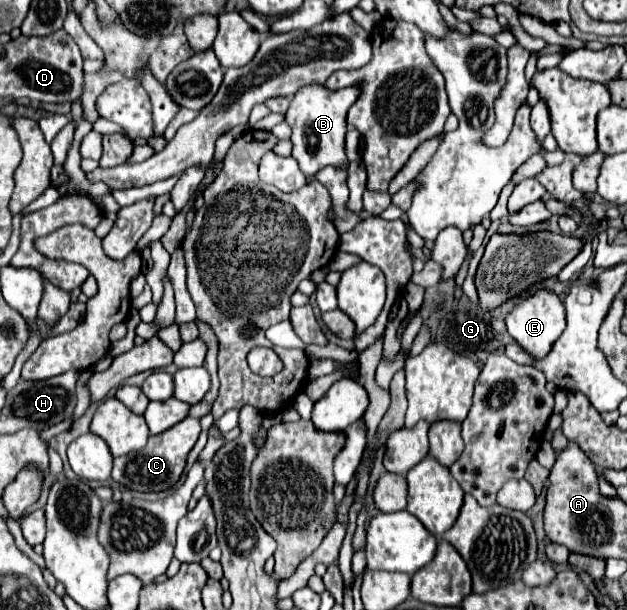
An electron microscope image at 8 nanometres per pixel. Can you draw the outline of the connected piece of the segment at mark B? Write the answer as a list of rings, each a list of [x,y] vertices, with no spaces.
[[[307,85],[293,95],[285,121],[293,129],[291,155],[297,159],[307,179],[313,179],[327,165],[337,169],[349,167],[349,159],[345,155],[345,133],[347,133],[345,117],[347,117],[347,109],[353,105],[353,101],[357,101],[359,93],[361,89],[357,89],[357,85],[345,87],[341,91],[329,91],[321,85]]]

